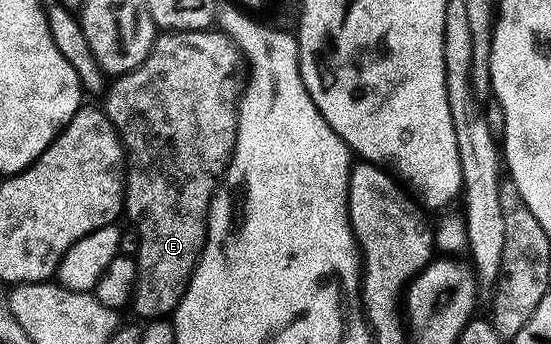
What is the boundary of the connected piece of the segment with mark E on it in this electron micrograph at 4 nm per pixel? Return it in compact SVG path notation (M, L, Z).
M162 31L155 36L152 51L144 63L115 76L105 90L106 118L117 129L122 148L126 150L124 213L134 220L133 228L140 235L140 249L136 256L138 279L132 310L146 321L169 318L177 309L206 245L210 202L226 176L236 143L238 98L244 88L243 82L238 82L238 65L240 69L240 51L234 40L221 31Z

